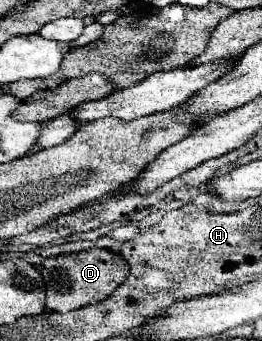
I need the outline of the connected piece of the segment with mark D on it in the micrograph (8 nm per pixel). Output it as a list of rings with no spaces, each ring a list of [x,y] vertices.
[[[89,249],[89,251],[69,253],[69,255],[47,257],[39,265],[39,271],[47,287],[47,309],[65,313],[71,309],[85,307],[87,303],[101,301],[103,297],[113,293],[129,275],[129,265],[119,253],[107,249]]]

